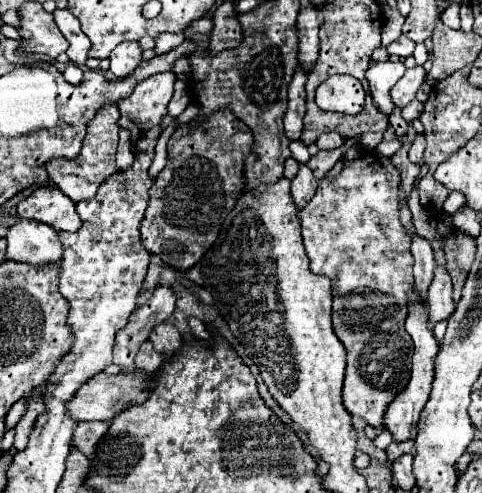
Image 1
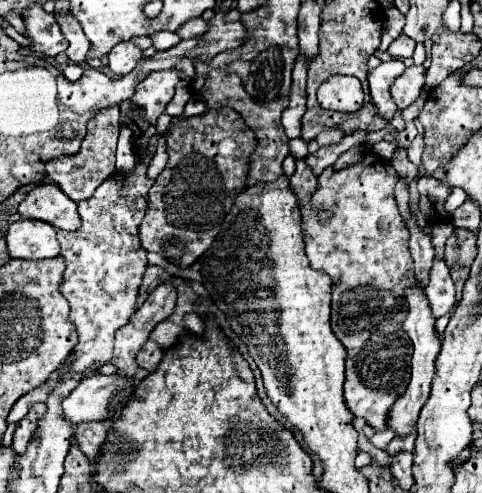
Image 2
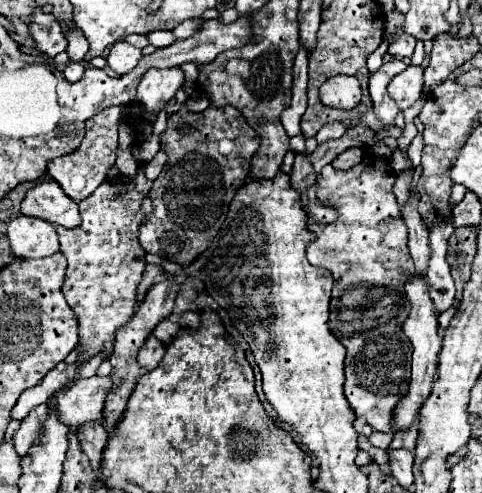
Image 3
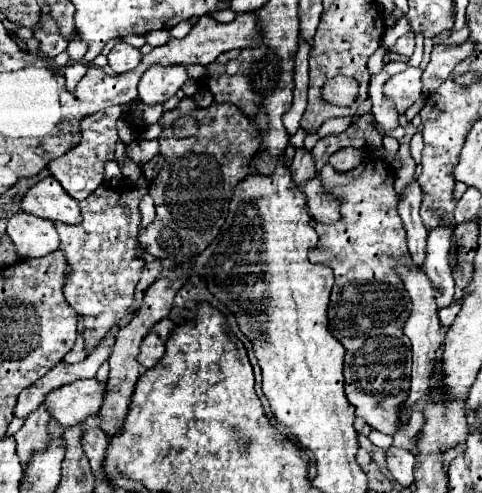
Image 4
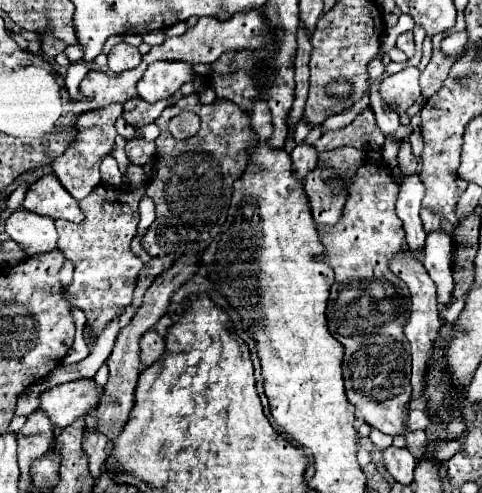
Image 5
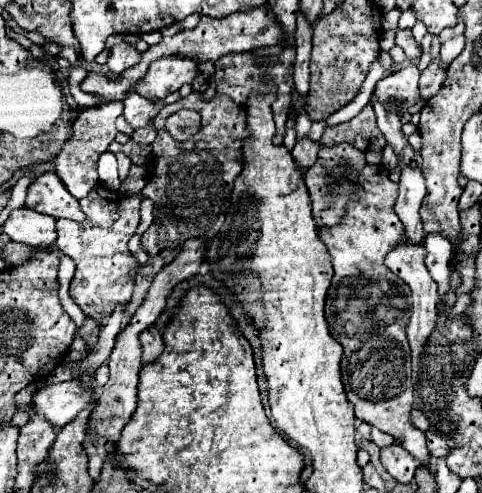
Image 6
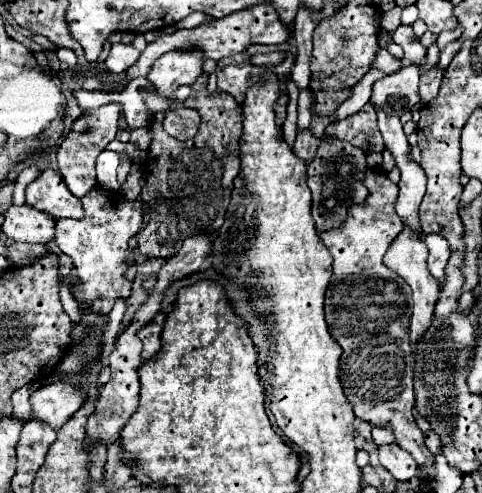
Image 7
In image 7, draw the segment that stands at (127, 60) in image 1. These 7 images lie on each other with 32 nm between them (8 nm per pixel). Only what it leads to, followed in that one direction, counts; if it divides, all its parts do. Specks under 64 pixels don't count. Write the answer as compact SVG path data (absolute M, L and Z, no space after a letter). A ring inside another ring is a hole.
M114 44L110 48L110 54L108 54L108 60L104 62L104 66L112 74L122 74L132 64L138 62L138 56L140 56L140 52L132 44Z

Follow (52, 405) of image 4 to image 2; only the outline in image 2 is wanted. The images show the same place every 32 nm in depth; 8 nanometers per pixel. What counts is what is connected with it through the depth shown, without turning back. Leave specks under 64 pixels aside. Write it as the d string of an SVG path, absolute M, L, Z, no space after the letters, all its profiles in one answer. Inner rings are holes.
M94 374L90 378L84 378L78 384L78 388L74 388L72 394L62 400L64 416L72 424L88 420L108 420L112 416L110 410L112 398L124 392L126 396L124 402L128 402L134 396L136 386L140 384L142 378L144 374L136 374L136 378L124 378L116 374L114 376Z

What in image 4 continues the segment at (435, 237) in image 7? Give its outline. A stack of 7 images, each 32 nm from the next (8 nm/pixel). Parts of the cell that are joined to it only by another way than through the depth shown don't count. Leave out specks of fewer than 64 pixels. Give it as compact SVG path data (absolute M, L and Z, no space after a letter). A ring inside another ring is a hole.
M432 228L428 236L428 256L424 272L434 286L434 300L438 308L446 308L454 302L454 278L448 264L452 230L454 228Z

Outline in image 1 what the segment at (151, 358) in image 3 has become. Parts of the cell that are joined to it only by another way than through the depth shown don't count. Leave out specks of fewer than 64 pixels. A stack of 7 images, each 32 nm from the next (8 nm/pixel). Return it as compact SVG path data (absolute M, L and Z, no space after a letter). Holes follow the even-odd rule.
M144 342L144 344L142 344L142 348L138 350L136 358L134 358L134 364L136 364L134 368L136 368L136 370L142 370L142 372L152 374L152 372L160 370L162 362L164 362L162 354L154 352L154 348L152 348L152 344L150 344L150 342Z

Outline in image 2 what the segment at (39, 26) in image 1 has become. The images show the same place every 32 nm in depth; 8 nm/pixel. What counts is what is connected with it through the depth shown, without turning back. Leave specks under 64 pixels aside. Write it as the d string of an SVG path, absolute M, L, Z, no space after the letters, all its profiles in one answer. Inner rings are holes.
M30 4L30 8L26 8L26 12L22 14L22 20L26 26L24 36L30 38L30 42L32 42L28 46L30 50L42 52L42 54L54 58L68 48L68 42L62 36L54 14L44 12L44 8L40 4Z

